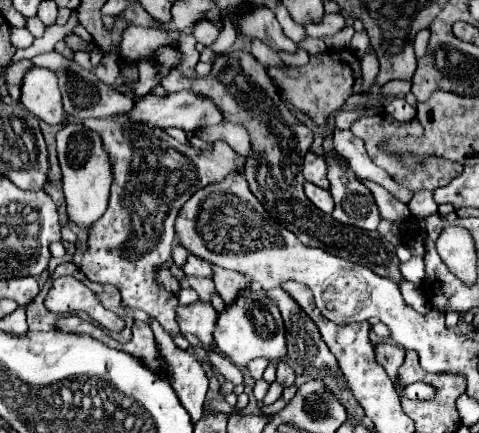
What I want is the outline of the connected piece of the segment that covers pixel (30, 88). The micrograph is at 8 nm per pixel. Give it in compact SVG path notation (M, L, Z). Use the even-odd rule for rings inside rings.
M32 66L22 80L22 98L20 102L36 118L42 118L48 124L58 124L66 120L62 108L62 96L58 90L56 72L42 66Z

